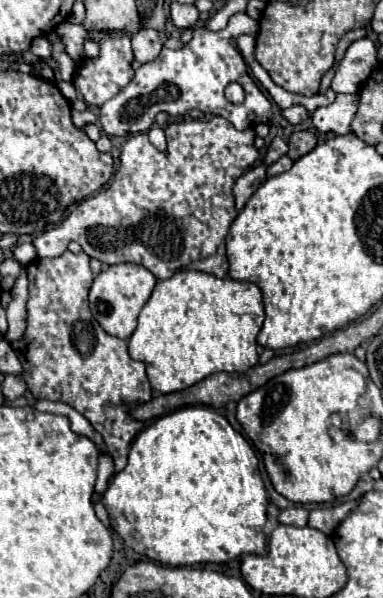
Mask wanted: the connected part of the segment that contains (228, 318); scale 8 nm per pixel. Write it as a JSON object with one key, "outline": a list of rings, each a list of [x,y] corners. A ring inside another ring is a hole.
{"outline":[[[182,270],[166,280],[158,280],[150,300],[138,316],[138,328],[128,340],[128,352],[134,360],[146,364],[146,374],[156,392],[170,394],[184,390],[216,372],[244,372],[258,364],[256,336],[264,322],[262,292],[252,282],[216,278],[198,270]]]}

